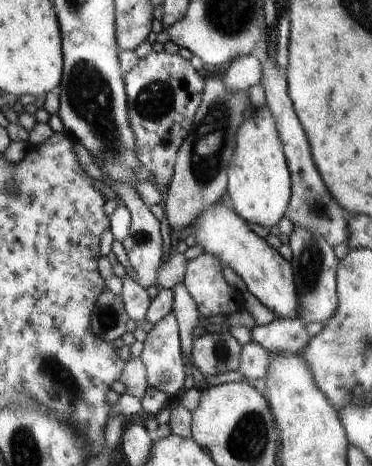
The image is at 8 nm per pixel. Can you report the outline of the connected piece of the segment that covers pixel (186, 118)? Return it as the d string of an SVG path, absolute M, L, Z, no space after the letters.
M151 52L129 71L123 74L125 92L127 95L127 108L129 113L129 126L132 126L137 143L137 158L141 163L140 167L145 167L155 180L163 186L168 186L174 173L174 162L184 143L184 139L189 135L194 116L202 103L203 85L205 78L197 72L190 60L186 60L180 54L168 54L162 52Z

